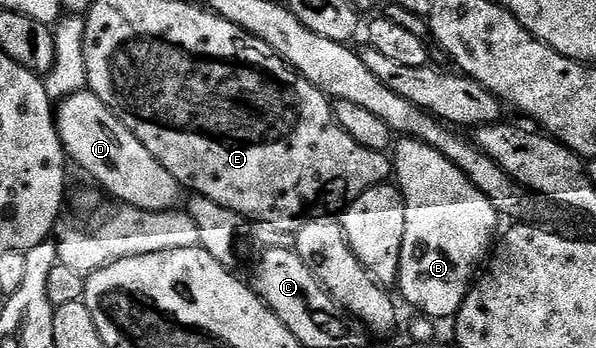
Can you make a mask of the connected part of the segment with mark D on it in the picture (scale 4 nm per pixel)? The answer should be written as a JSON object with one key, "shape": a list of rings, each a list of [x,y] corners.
{"shape":[[[85,89],[69,99],[59,100],[54,114],[65,156],[71,162],[73,159],[90,178],[97,179],[105,192],[108,190],[114,198],[121,199],[121,204],[159,212],[171,211],[179,204],[176,202],[182,194],[180,183],[152,156],[150,149],[98,101],[93,91]]]}

